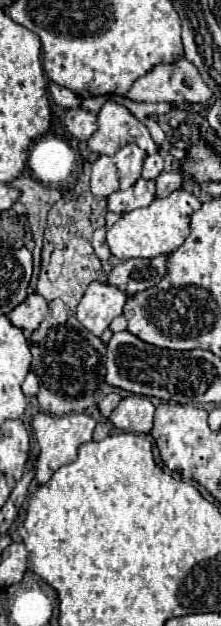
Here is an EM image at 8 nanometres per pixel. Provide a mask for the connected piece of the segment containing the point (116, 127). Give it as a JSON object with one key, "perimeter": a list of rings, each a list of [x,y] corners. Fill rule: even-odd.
{"perimeter":[[[106,102],[98,114],[98,130],[88,140],[88,150],[112,156],[120,146],[130,142],[138,144],[148,154],[160,150],[140,120],[136,120],[124,106]]]}

